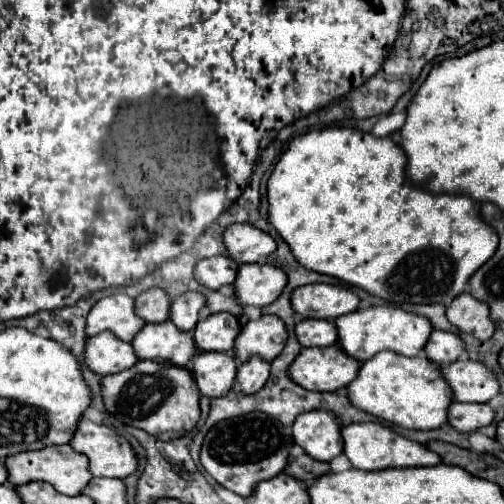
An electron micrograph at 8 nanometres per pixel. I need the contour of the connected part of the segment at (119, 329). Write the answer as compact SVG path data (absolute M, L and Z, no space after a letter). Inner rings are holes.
M114 294L98 300L86 316L86 334L94 336L100 332L112 332L124 342L132 342L134 334L144 322L134 314L134 300L126 294Z

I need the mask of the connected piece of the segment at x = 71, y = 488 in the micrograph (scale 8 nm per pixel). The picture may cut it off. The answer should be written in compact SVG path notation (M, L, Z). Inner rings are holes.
M68 444L46 446L46 448L34 450L34 452L12 454L4 460L4 466L8 470L8 482L12 486L26 484L26 482L32 482L32 480L44 480L44 482L54 484L58 488L58 492L68 494L68 496L78 496L82 486L86 486L86 482L90 482L90 478L92 478L92 474L88 472L86 456L74 452Z

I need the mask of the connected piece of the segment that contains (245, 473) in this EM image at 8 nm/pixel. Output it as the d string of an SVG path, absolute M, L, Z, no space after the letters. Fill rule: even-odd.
M252 412L212 426L202 442L200 464L218 484L246 498L258 482L270 480L284 470L290 446L292 438L284 432L284 426L278 420L262 412Z

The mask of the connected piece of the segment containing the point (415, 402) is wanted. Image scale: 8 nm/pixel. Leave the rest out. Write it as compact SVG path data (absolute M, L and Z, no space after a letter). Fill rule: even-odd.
M394 352L374 354L374 358L366 360L358 370L356 380L352 380L346 390L352 406L404 430L440 428L446 422L446 406L452 402L450 388L440 376L438 366L432 366L424 356L406 358Z

